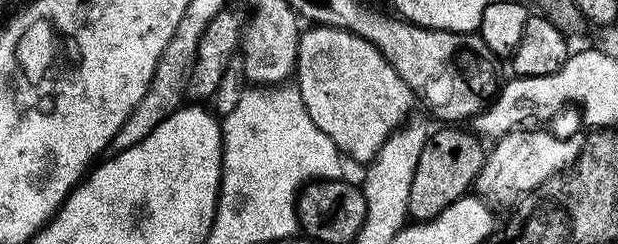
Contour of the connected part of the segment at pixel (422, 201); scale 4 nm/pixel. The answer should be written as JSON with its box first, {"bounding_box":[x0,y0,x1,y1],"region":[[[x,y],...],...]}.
{"bounding_box":[408,127,484,222],"region":[[[438,127],[429,134],[424,149],[416,164],[416,173],[412,178],[411,195],[408,196],[408,213],[415,222],[430,221],[444,207],[456,203],[467,196],[475,184],[478,172],[482,167],[484,148],[473,136],[465,137],[458,127]]]}

